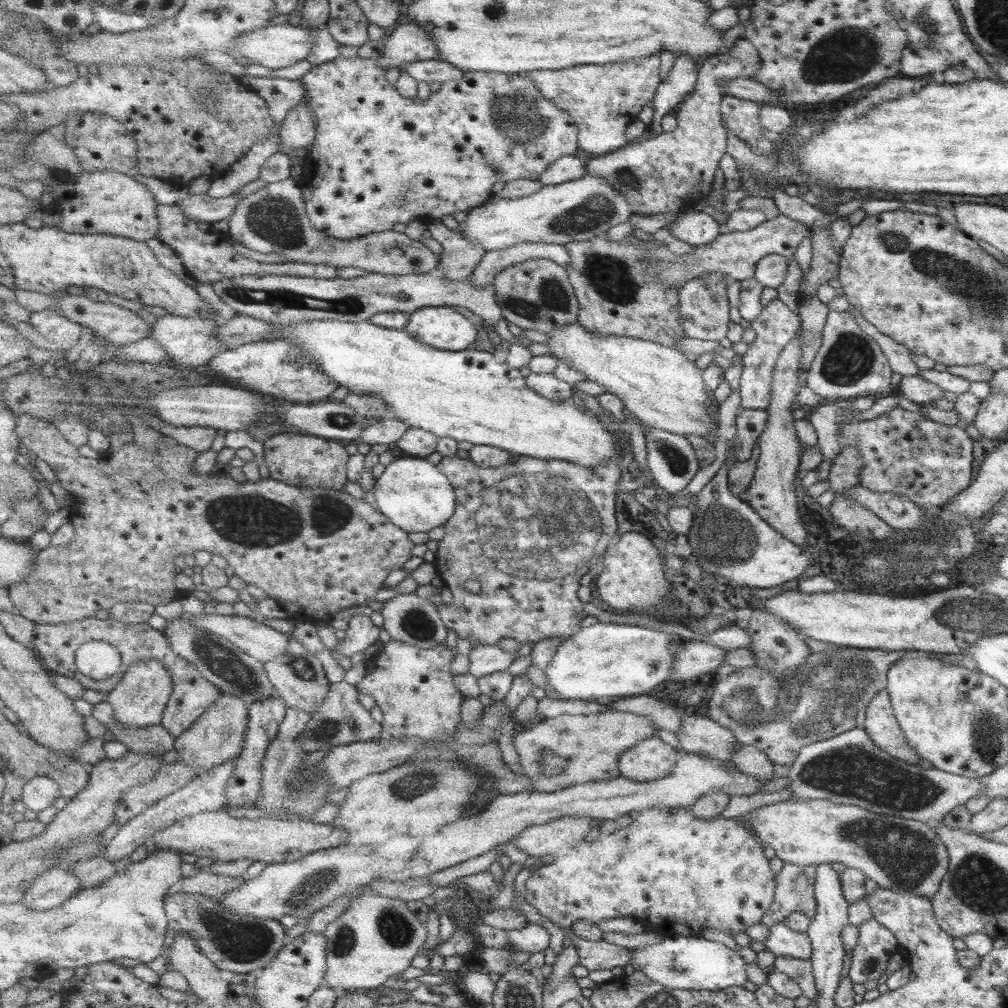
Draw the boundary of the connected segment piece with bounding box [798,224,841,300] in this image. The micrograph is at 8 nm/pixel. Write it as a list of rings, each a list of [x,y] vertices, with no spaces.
[[[831,224],[830,227],[818,229],[814,226],[810,231],[812,245],[812,260],[810,268],[806,272],[806,279],[801,286],[799,300],[802,300],[802,292],[805,294],[816,293],[821,284],[827,284],[830,279],[838,277],[838,264],[841,257],[833,245]]]

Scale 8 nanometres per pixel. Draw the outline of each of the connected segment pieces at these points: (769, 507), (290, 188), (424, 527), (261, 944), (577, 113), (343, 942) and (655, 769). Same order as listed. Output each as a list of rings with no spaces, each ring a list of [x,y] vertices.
[[[800,326],[797,335],[781,350],[773,370],[770,398],[765,408],[768,413],[767,423],[759,436],[760,456],[758,456],[754,478],[749,485],[750,492],[743,500],[746,504],[753,506],[760,518],[764,519],[782,537],[800,548],[805,548],[808,532],[801,521],[795,483],[800,474],[800,458],[804,447],[798,442],[796,429],[794,429],[795,419],[792,417],[792,404],[795,402],[797,388],[801,386],[798,378],[801,358]]]
[[[290,177],[280,182],[267,184],[262,190],[246,197],[237,208],[236,214],[230,218],[230,235],[252,250],[264,254],[277,252],[286,256],[290,262],[298,264],[330,264],[336,267],[354,267],[371,273],[384,275],[412,275],[429,274],[432,270],[441,267],[441,256],[436,256],[422,241],[413,240],[408,234],[388,230],[376,232],[368,236],[352,240],[342,240],[330,236],[314,226],[309,217],[305,194],[301,183]]]
[[[402,457],[390,464],[377,479],[374,493],[378,508],[393,524],[407,532],[430,532],[434,528],[446,526],[458,509],[457,490],[450,478],[438,465],[425,458]]]
[[[178,889],[167,895],[165,907],[169,916],[167,950],[161,959],[148,964],[159,975],[172,970],[170,951],[175,938],[181,932],[187,932],[196,938],[202,953],[208,955],[222,971],[231,971],[243,976],[248,973],[260,973],[266,967],[270,967],[289,942],[286,934],[288,928],[279,920],[258,918],[250,914],[239,915],[230,910],[219,898]]]
[[[660,56],[608,65],[584,64],[564,70],[538,70],[524,72],[538,88],[558,106],[569,112],[581,126],[581,148],[596,154],[614,153],[631,144],[626,138],[628,126],[638,120],[640,111],[655,100],[662,84]]]
[[[373,890],[366,891],[355,898],[348,910],[329,924],[325,933],[330,938],[327,985],[339,993],[378,989],[392,984],[412,966],[414,958],[420,954],[420,950],[424,949],[424,944],[428,942],[427,925],[410,908],[407,900],[382,896]]]
[[[653,736],[630,748],[621,758],[623,776],[632,780],[650,782],[666,778],[677,767],[680,754],[662,738]]]

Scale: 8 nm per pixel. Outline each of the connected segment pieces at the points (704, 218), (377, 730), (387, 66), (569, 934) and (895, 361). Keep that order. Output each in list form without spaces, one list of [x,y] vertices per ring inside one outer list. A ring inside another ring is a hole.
[[[689,211],[677,218],[674,222],[668,222],[667,230],[674,233],[680,240],[700,247],[713,243],[720,235],[722,225],[704,211]]]
[[[346,681],[331,683],[326,702],[308,723],[306,730],[297,738],[306,752],[318,752],[330,746],[334,748],[356,742],[374,741],[375,738],[385,734],[384,724],[377,722],[372,716],[372,712],[366,710],[366,706],[358,699],[360,692],[361,690],[357,685],[349,684]]]
[[[409,21],[398,26],[389,36],[380,64],[384,71],[397,68],[403,73],[406,72],[408,64],[438,59],[438,56],[440,53],[436,39],[425,29],[420,28],[416,22]]]
[[[562,926],[568,940],[572,940],[578,946],[581,953],[581,966],[586,967],[590,972],[596,970],[614,970],[616,967],[628,966],[634,963],[632,949],[610,944],[604,940],[594,942],[579,936],[574,928]]]
[[[848,310],[848,312],[858,321],[862,330],[879,344],[893,372],[898,372],[898,374],[902,374],[902,376],[918,375],[919,368],[913,363],[911,357],[912,352],[910,352],[908,348],[896,343],[895,340],[892,340],[889,336],[882,334],[857,310]]]

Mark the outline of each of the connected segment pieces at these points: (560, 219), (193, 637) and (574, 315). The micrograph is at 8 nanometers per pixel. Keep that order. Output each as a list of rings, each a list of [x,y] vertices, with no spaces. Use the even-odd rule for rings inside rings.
[[[588,173],[580,180],[546,185],[540,192],[524,198],[498,197],[469,212],[469,219],[459,229],[475,245],[488,251],[502,250],[518,243],[567,245],[604,235],[610,228],[629,222],[635,212],[616,187],[605,178]]]
[[[181,616],[168,620],[164,631],[170,640],[174,640],[174,650],[191,660],[223,694],[230,693],[240,697],[249,707],[270,697],[280,697],[280,691],[269,677],[265,663],[244,652],[228,638],[211,630],[201,629],[188,618]]]
[[[531,258],[498,273],[494,288],[505,318],[526,330],[550,333],[579,322],[581,302],[567,268],[550,258]]]

